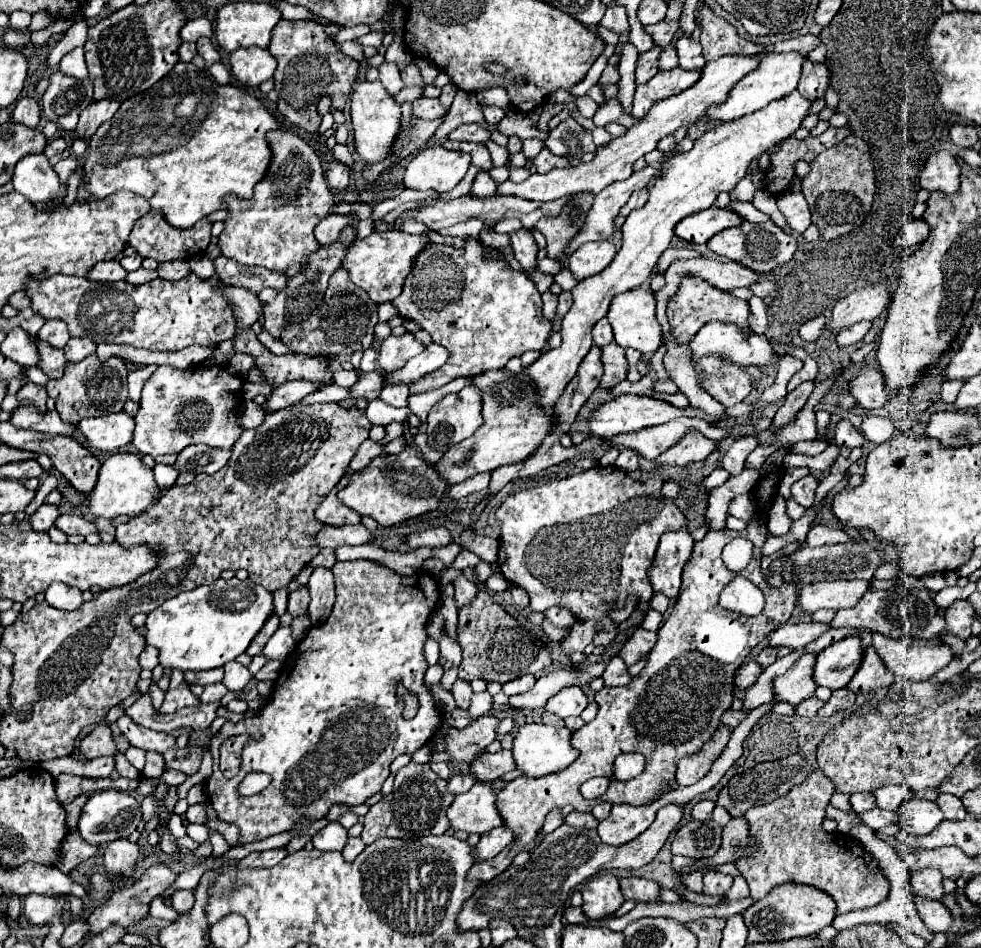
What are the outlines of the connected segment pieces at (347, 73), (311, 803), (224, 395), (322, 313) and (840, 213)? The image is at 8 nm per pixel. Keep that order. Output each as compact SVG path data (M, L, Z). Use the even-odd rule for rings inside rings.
M281 18L273 30L273 38L267 50L279 62L273 78L275 90L279 94L277 110L285 116L285 120L305 128L307 132L317 132L321 116L317 114L315 106L323 94L331 96L331 108L345 108L345 102L359 76L359 62L341 54L335 42L317 22Z
M373 560L337 562L331 570L335 574L333 610L321 626L313 626L297 644L285 664L287 670L281 670L279 680L275 682L275 692L271 694L269 702L253 718L241 720L237 724L225 722L219 734L215 734L209 742L209 752L213 754L213 774L205 782L205 790L219 820L237 824L239 846L285 832L301 816L317 820L325 818L331 804L363 804L369 796L381 790L395 756L413 756L431 740L443 720L433 700L433 694L423 680L427 670L427 662L423 656L423 646L427 642L425 622L437 608L441 596L437 580L433 576L425 576L425 572L401 576L395 570ZM397 682L403 682L407 690L419 696L419 712L415 720L395 718ZM237 734L259 734L261 740L249 740L243 750L243 764L239 774L227 780L219 772L219 746L225 738ZM253 770L267 772L273 780L263 792L253 796L241 796L239 784L245 774Z
M227 364L189 366L185 370L159 366L143 386L139 412L135 416L133 446L141 454L179 454L191 444L231 450L241 436L241 376L229 372Z
M337 268L329 280L323 304L313 310L307 322L291 326L283 332L281 342L295 354L305 356L343 356L357 350L365 350L373 344L373 328L377 324L377 304L369 296L353 286L349 274L343 268Z
M851 134L843 142L821 152L811 164L809 174L803 178L803 196L809 202L813 224L819 228L821 238L833 240L857 228L869 214L875 196L875 166L867 144Z

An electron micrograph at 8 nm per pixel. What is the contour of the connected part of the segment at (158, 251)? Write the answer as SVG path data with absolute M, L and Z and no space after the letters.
M149 212L143 218L139 218L129 234L129 246L133 246L143 258L153 258L157 262L167 262L175 258L193 258L197 254L203 254L207 244L211 240L211 222L207 218L199 220L197 226L191 226L187 230L177 230L163 222L161 214Z

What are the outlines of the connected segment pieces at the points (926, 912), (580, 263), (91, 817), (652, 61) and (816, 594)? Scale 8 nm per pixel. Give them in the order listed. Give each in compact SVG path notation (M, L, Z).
M913 898L913 900L915 900L919 916L925 922L927 930L931 930L931 932L947 932L951 928L953 914L945 904L937 902L937 900L927 900L927 898Z
M589 242L569 256L569 270L577 280L589 278L605 270L615 258L617 248L611 242Z
M103 790L89 796L89 802L85 804L79 820L79 832L83 840L91 844L107 844L119 838L129 838L129 834L137 828L139 822L141 822L141 802L135 796L119 790Z
M653 46L649 52L645 52L645 54L639 56L639 60L637 60L637 70L635 70L637 84L647 82L649 78L653 78L653 76L659 72L659 64L657 64L659 52L661 52L661 48L659 48L659 46Z
M837 580L837 582L817 582L807 584L799 590L799 604L803 612L813 614L819 608L849 608L869 590L869 582L865 580Z

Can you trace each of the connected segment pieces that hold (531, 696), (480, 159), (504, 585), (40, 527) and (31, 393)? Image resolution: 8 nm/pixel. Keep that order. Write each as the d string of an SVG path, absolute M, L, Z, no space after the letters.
M621 640L617 646L613 646L613 648L607 648L607 652L603 654L603 658L605 660L601 660L601 662L595 662L595 664L589 664L587 668L583 668L583 670L567 670L567 668L561 668L561 670L551 670L551 672L545 672L537 682L535 682L535 686L529 690L529 692L525 692L525 694L517 694L517 696L509 696L509 704L513 706L513 708L525 708L525 710L535 710L535 708L543 708L545 706L545 702L553 696L553 694L557 694L557 690L561 690L561 688L565 688L565 686L583 686L583 684L587 684L589 680L593 680L593 678L597 678L597 676L601 676L603 674L603 670L605 670L605 666L607 666L607 662L613 658L613 656L617 656L619 654L619 650L621 650L621 646L625 644L625 640Z
M447 140L443 144L447 150L461 150L471 154L471 164L481 168L481 170L489 170L491 164L491 154L483 144L471 144L471 142L455 142L455 140Z
M492 574L485 582L487 588L494 592L504 591L509 588L510 583L505 580L503 574Z
M43 504L43 506L29 518L29 522L31 522L33 530L37 530L37 532L47 532L47 530L55 524L57 518L59 518L59 508L57 508L57 506L51 506L51 504Z
M25 384L19 392L17 392L17 396L25 396L27 400L31 400L33 404L35 404L35 408L39 408L39 412L47 412L47 406L45 406L45 402L47 402L47 392L45 392L45 388L43 386L37 386L37 384Z

